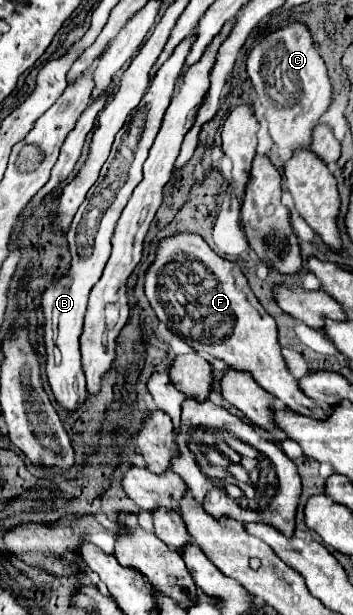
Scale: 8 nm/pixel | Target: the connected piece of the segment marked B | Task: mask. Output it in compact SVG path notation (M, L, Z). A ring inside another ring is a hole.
M190 34L186 40L182 40L172 56L160 66L156 76L150 82L148 92L144 94L142 102L132 110L132 116L128 116L124 128L116 134L116 140L112 144L112 152L108 160L104 162L98 180L88 190L86 200L74 214L74 220L68 230L68 242L70 242L70 254L72 254L72 266L70 272L54 282L42 296L42 308L44 308L44 348L46 348L46 376L52 388L52 394L56 402L60 402L68 410L78 410L82 402L86 400L86 378L82 368L82 352L80 352L80 334L84 326L84 314L88 306L88 294L92 286L100 280L102 270L110 258L110 240L114 236L116 222L120 218L120 212L124 210L124 204L130 200L134 188L142 180L142 164L148 158L148 152L152 148L152 140L156 138L162 116L170 104L170 98L174 94L174 84L178 74L182 72L188 52L194 44L196 36Z

